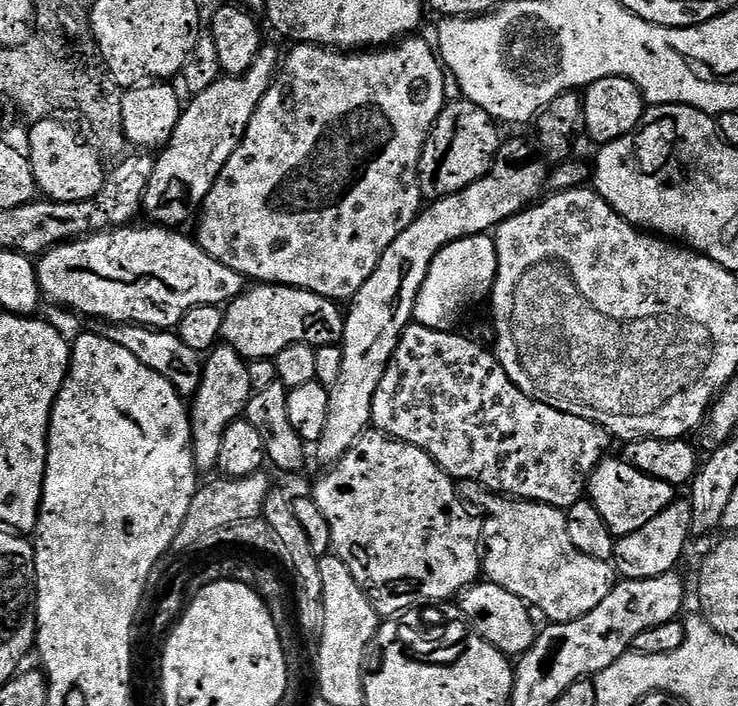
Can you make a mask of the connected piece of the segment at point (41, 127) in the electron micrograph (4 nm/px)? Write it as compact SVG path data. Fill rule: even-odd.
M60 118L37 120L28 132L26 155L32 164L36 187L53 202L82 202L92 200L102 190L106 167L96 157L96 152L88 144L76 137L76 132Z

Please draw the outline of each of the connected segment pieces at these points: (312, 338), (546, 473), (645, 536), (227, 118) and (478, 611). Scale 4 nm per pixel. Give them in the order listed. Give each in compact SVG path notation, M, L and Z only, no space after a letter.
M260 282L226 305L220 334L223 343L229 344L245 362L270 360L291 344L308 344L314 349L325 348L331 344L339 345L344 338L344 318L345 313L337 301L307 292L305 288Z
M412 323L402 334L398 346L394 350L392 360L388 364L386 374L382 374L382 382L378 382L378 390L374 394L374 406L372 407L372 424L375 431L383 432L385 436L393 440L401 440L410 446L418 446L431 458L437 466L447 472L453 481L473 480L478 482L489 492L518 500L533 500L539 504L549 504L555 508L567 509L574 506L584 495L588 486L588 477L593 470L605 459L608 448L609 429L595 420L581 416L572 410L565 410L560 406L533 398L529 393L522 391L518 385L506 374L506 370L498 362L495 351L483 348L475 344L468 336L459 336L459 331L434 330L430 327L422 327L421 324Z
M678 498L658 518L650 518L642 530L634 530L634 534L619 537L616 542L614 567L623 579L641 580L642 578L658 578L658 574L666 574L677 567L676 563L684 556L684 547L690 541L692 530L692 508L687 499Z
M268 46L261 47L244 76L221 75L214 86L206 86L206 90L195 93L192 101L183 105L178 126L174 126L174 134L168 143L159 149L146 186L142 212L152 219L149 221L160 226L184 226L180 224L188 220L192 199L202 202L210 194L222 166L240 145L246 126L281 63L282 52Z
M477 582L460 593L458 603L467 627L504 656L519 658L526 650L530 650L530 646L534 646L538 624L532 621L533 613L529 604L518 598L518 594L510 594L510 590L502 590L502 586L491 582Z

